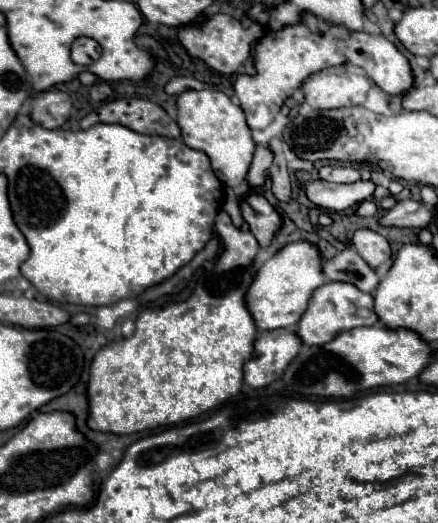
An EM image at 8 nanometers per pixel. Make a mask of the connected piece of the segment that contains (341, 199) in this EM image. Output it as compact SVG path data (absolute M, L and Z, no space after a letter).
M323 179L317 181L309 181L305 185L307 189L307 197L329 211L345 211L353 205L359 205L361 201L373 197L375 191L375 183L373 181L355 181L355 183L347 183L347 185L339 185L339 183L329 183Z

